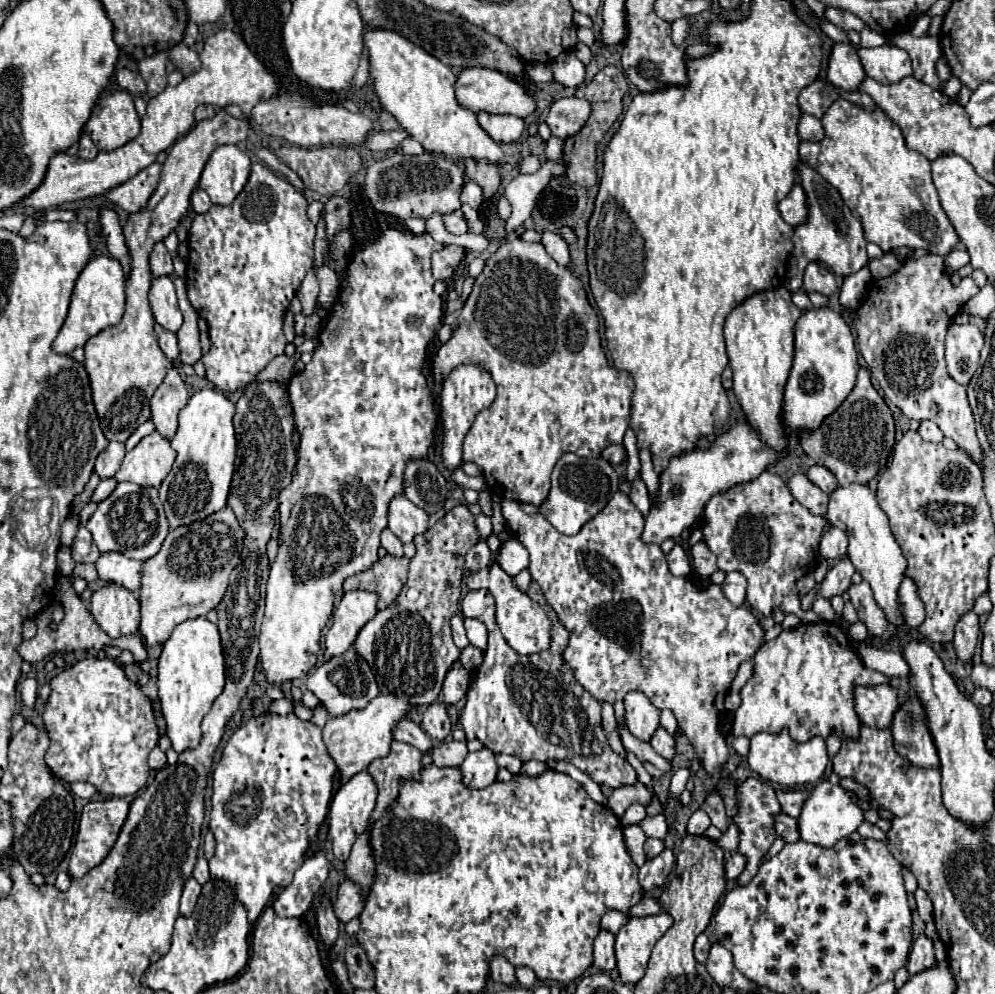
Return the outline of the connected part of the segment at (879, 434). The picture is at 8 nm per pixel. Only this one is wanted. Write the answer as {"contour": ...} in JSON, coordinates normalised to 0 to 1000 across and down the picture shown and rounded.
{"contour":[[[864,369],[862,383],[856,395],[848,401],[848,405],[836,418],[832,418],[822,432],[804,436],[804,450],[808,452],[808,456],[822,468],[834,472],[844,488],[854,486],[872,488],[872,484],[880,480],[884,472],[890,470],[896,456],[896,448],[898,448],[898,422],[892,407],[878,391],[870,369]]]}

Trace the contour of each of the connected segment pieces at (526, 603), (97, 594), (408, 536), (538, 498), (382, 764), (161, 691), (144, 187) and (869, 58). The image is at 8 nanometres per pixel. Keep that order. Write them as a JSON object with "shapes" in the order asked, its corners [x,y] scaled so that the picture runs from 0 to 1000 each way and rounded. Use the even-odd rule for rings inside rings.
{"shapes":[[[[494,564],[488,572],[480,574],[480,576],[472,576],[468,580],[468,589],[470,593],[482,593],[488,591],[492,593],[492,597],[498,603],[498,625],[503,629],[505,639],[509,641],[509,645],[513,647],[513,651],[525,659],[533,659],[533,657],[541,657],[545,653],[549,653],[549,649],[553,649],[553,623],[549,619],[549,615],[537,607],[529,597],[525,597],[523,593],[517,591],[513,578],[509,578],[498,564]]],[[[109,585],[94,595],[90,603],[90,617],[98,629],[111,639],[137,639],[141,629],[141,607],[135,595]]],[[[396,498],[390,512],[390,530],[404,546],[412,546],[416,538],[430,532],[430,516],[406,498]]],[[[515,240],[507,246],[503,246],[503,251],[486,265],[484,275],[476,281],[476,289],[474,295],[470,299],[470,303],[466,305],[462,319],[460,319],[460,327],[454,335],[454,339],[442,347],[442,351],[438,353],[436,361],[434,361],[434,375],[438,383],[446,383],[454,371],[458,371],[460,367],[480,367],[484,371],[488,371],[496,385],[498,385],[498,401],[496,405],[486,411],[482,415],[482,428],[476,428],[468,442],[466,442],[466,464],[474,464],[480,470],[484,470],[486,474],[486,482],[492,490],[494,496],[503,498],[505,502],[515,502],[515,504],[523,504],[523,506],[535,506],[535,508],[543,508],[549,500],[551,500],[551,492],[553,492],[553,476],[555,470],[559,468],[559,464],[567,458],[567,456],[579,456],[581,460],[603,460],[605,452],[611,448],[625,448],[627,436],[631,432],[633,426],[633,401],[635,401],[635,393],[637,393],[637,381],[633,379],[633,375],[629,373],[621,373],[617,369],[611,367],[609,357],[605,353],[603,347],[603,337],[601,337],[601,317],[597,315],[595,307],[591,305],[589,293],[585,289],[585,285],[571,273],[571,269],[561,267],[551,255],[549,251],[545,251],[543,244],[529,244],[525,240]]],[[[394,745],[392,758],[384,764],[374,766],[368,772],[368,776],[376,782],[382,796],[376,822],[372,824],[372,826],[378,826],[392,812],[394,804],[400,800],[400,786],[422,782],[424,758],[406,745]]],[[[197,621],[181,627],[163,651],[157,689],[173,752],[179,758],[191,752],[199,752],[203,743],[201,727],[211,715],[215,703],[225,693],[225,659],[221,651],[219,631],[207,621]]],[[[153,164],[151,168],[143,170],[137,178],[131,182],[115,188],[109,192],[109,200],[121,206],[129,214],[137,214],[147,208],[149,200],[157,192],[157,186],[161,182],[161,166]]],[[[850,31],[854,43],[860,47],[864,63],[872,77],[884,84],[903,84],[905,79],[917,75],[917,61],[909,49],[901,45],[886,45],[886,47],[864,47],[864,33]]]]}

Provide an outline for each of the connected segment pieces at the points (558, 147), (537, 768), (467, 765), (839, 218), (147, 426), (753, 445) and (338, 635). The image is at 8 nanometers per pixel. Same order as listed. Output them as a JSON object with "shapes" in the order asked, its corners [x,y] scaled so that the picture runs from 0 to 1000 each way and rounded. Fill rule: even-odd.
{"shapes":[[[[553,138],[553,142],[549,144],[549,156],[551,160],[567,166],[567,142],[563,138]]],[[[529,766],[523,774],[525,780],[531,780],[531,782],[539,782],[539,780],[545,780],[551,772],[551,768],[543,768],[543,766]]],[[[482,754],[478,758],[470,758],[466,768],[462,770],[466,788],[472,790],[474,794],[484,794],[488,790],[494,790],[498,786],[501,770],[498,770],[498,760],[492,758],[492,754]]],[[[806,164],[800,168],[800,174],[804,178],[804,186],[810,194],[810,206],[812,206],[812,218],[806,226],[798,230],[798,249],[792,263],[790,275],[790,291],[798,295],[805,290],[807,285],[808,269],[814,263],[824,263],[832,271],[836,271],[840,277],[856,277],[862,271],[866,271],[872,265],[870,259],[870,240],[864,222],[854,214],[854,210],[848,206],[844,194],[814,166]]],[[[149,422],[147,426],[143,426],[143,428],[141,428],[141,430],[139,430],[139,432],[137,432],[137,434],[135,434],[135,436],[133,436],[133,438],[131,438],[127,444],[125,444],[127,452],[133,452],[133,450],[135,450],[135,448],[137,448],[137,446],[143,442],[143,440],[151,438],[153,434],[155,434],[155,426]]],[[[750,424],[742,426],[738,432],[722,440],[712,454],[697,452],[693,456],[677,460],[671,472],[663,478],[663,508],[655,508],[649,520],[645,544],[651,548],[663,548],[669,542],[681,542],[685,534],[693,532],[695,526],[706,518],[710,504],[718,496],[726,496],[726,492],[734,492],[734,488],[742,488],[746,484],[756,484],[758,480],[762,480],[762,476],[770,474],[770,470],[782,462],[786,462],[786,458],[770,450]]],[[[368,593],[348,595],[340,613],[334,619],[334,629],[326,639],[328,649],[328,663],[336,659],[344,659],[348,653],[352,653],[358,645],[360,635],[376,623],[380,611],[378,611],[380,599]]]]}

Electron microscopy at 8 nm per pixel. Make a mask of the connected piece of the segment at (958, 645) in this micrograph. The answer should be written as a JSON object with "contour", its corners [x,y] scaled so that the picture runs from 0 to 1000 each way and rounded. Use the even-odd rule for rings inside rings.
{"contour":[[[979,615],[969,617],[963,627],[961,627],[961,637],[959,637],[959,653],[967,665],[975,665],[979,659],[979,651],[983,645],[983,619]]]}

